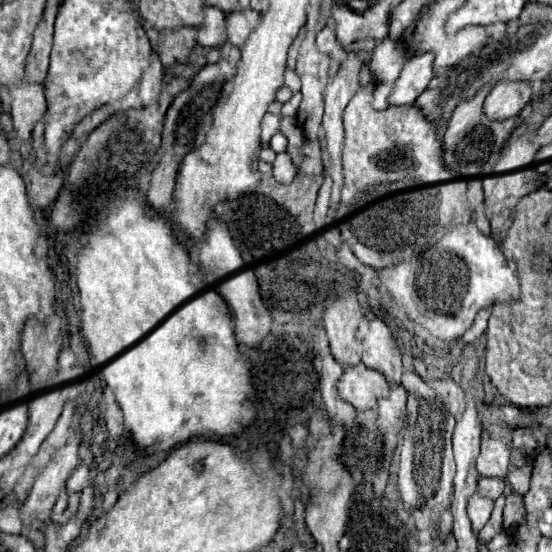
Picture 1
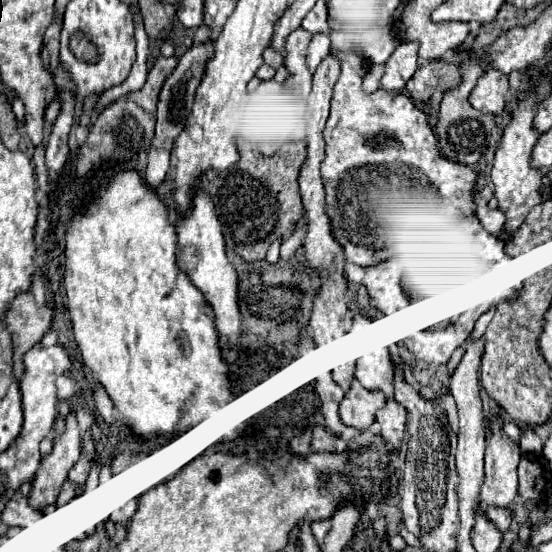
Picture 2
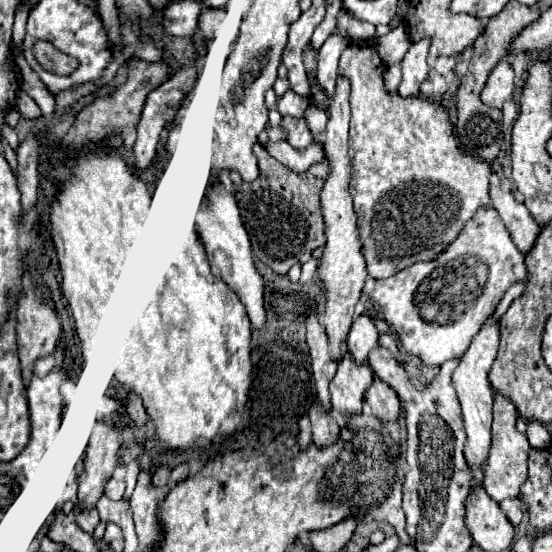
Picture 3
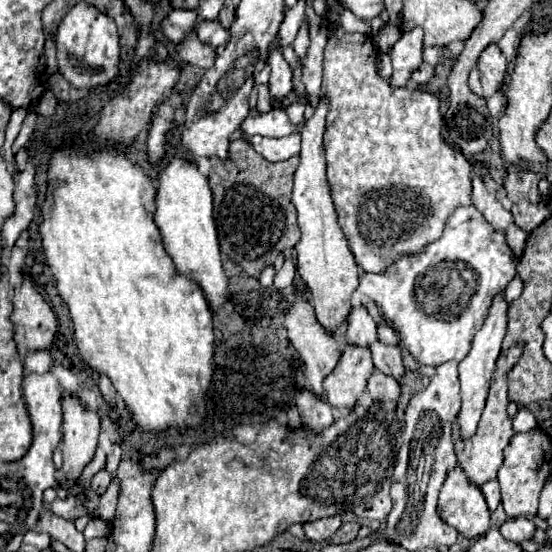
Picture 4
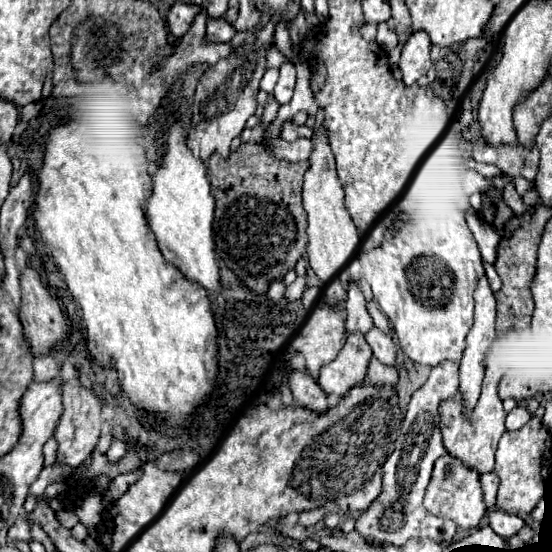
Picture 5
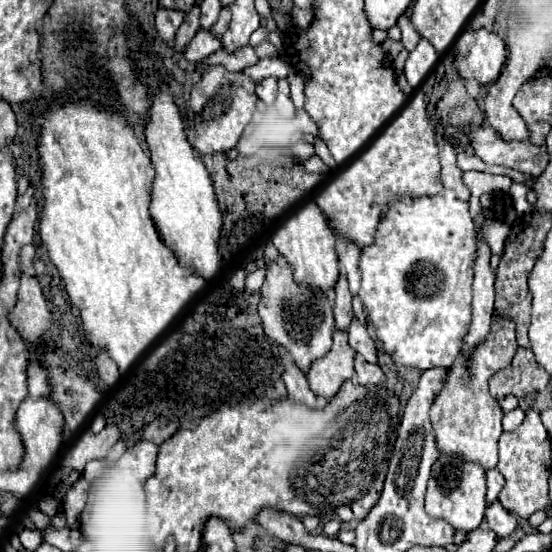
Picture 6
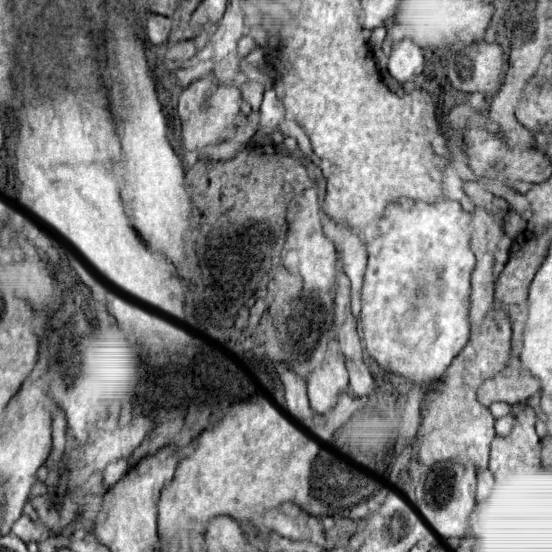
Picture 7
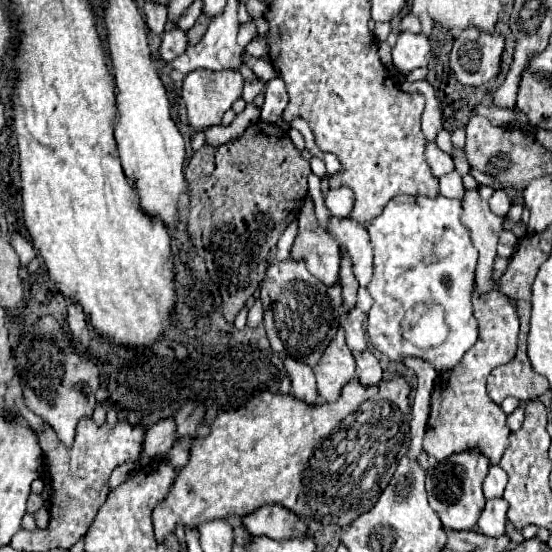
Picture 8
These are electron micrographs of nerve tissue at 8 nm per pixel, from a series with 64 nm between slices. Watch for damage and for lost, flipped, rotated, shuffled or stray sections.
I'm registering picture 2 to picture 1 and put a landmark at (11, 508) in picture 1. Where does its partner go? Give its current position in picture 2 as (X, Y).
(15, 502)

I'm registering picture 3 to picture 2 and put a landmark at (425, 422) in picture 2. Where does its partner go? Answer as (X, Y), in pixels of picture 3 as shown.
(426, 416)

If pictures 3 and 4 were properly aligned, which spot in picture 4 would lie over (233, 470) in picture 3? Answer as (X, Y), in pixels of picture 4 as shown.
(216, 463)

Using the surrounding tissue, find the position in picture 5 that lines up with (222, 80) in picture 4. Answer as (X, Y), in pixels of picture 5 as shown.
(233, 76)

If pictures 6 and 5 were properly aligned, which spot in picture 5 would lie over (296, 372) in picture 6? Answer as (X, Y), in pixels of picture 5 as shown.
(303, 370)

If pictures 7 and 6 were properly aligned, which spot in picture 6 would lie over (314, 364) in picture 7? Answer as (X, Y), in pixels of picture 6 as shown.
(314, 350)

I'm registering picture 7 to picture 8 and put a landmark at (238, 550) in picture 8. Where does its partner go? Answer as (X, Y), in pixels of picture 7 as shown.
(244, 547)

